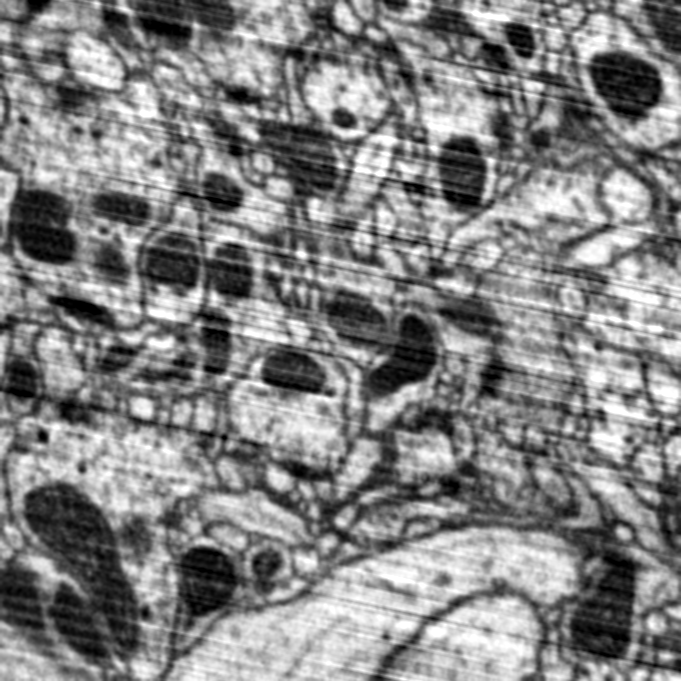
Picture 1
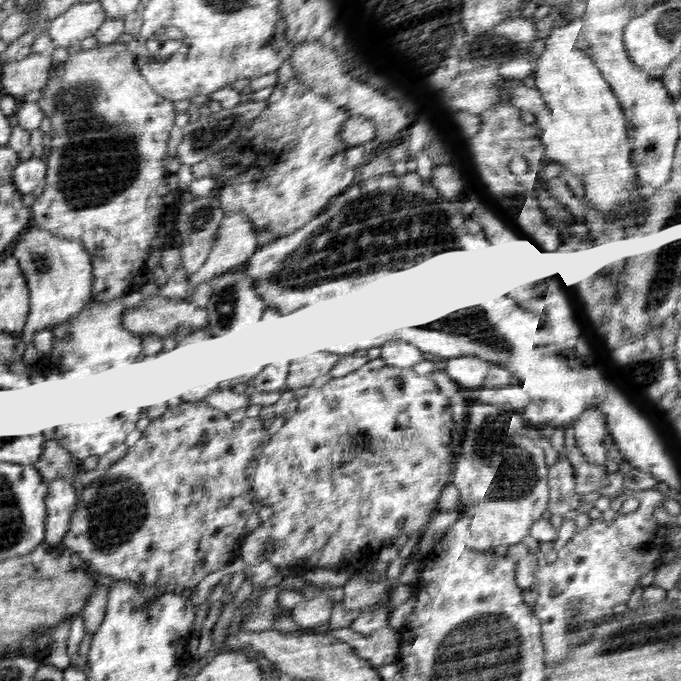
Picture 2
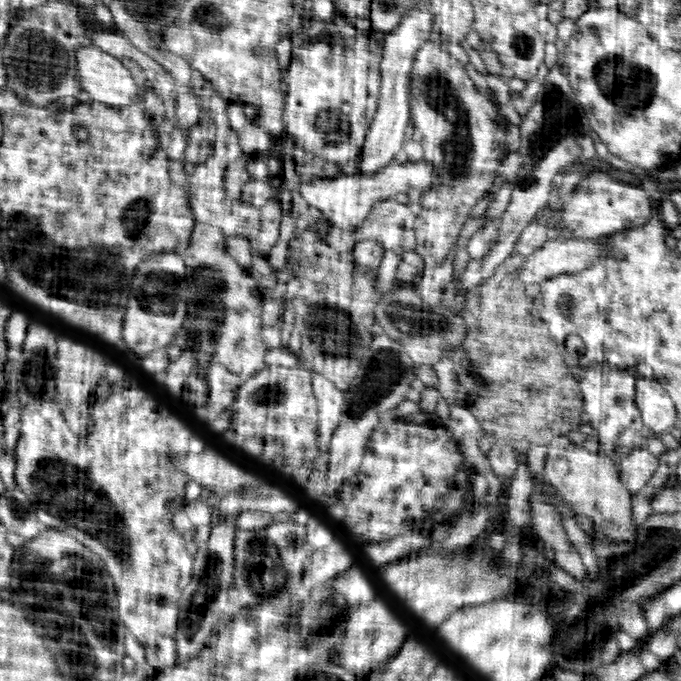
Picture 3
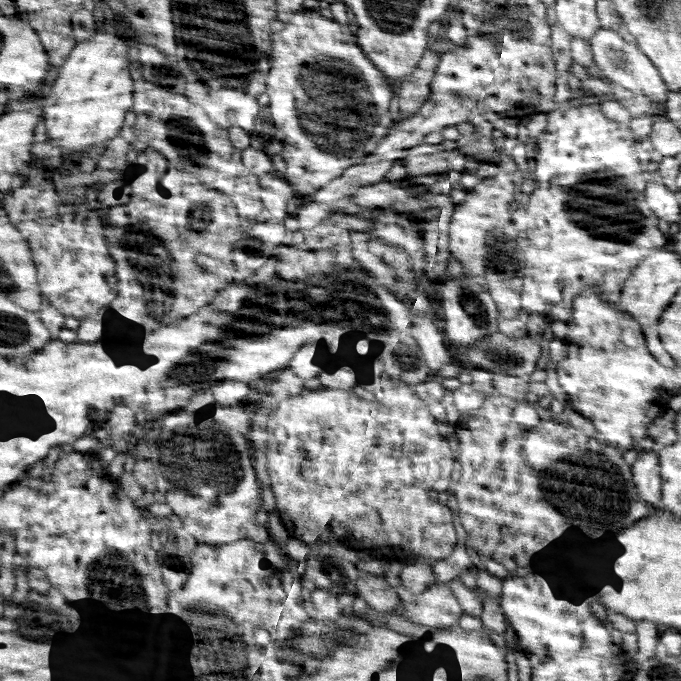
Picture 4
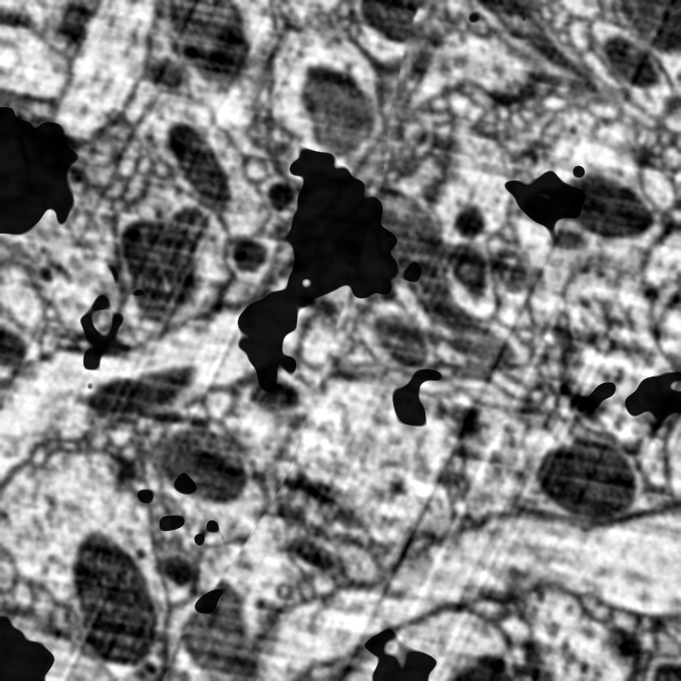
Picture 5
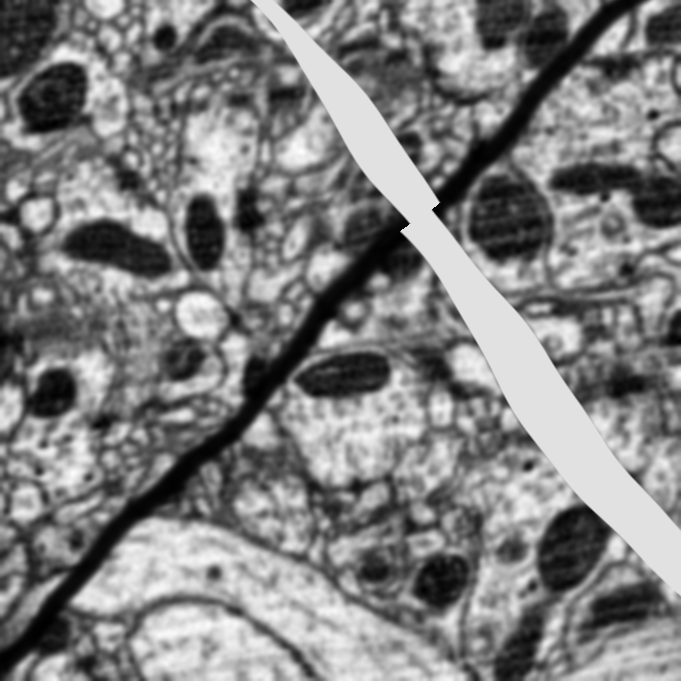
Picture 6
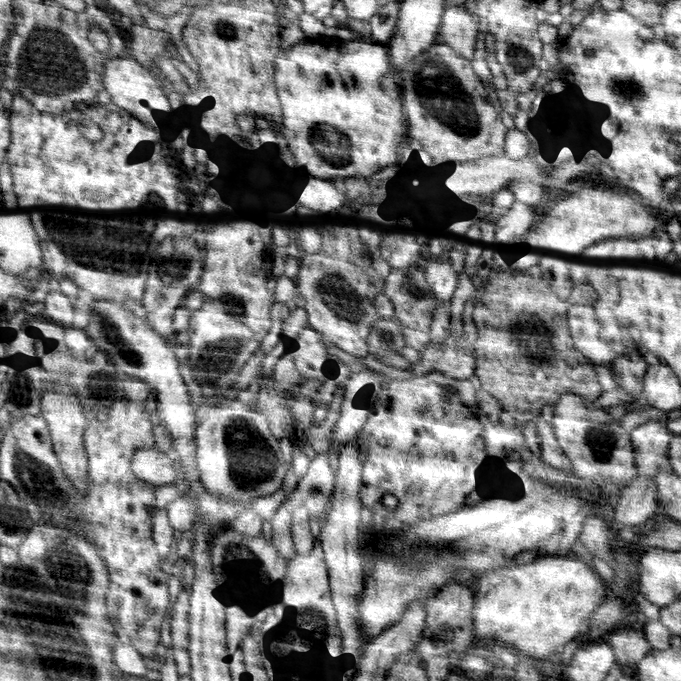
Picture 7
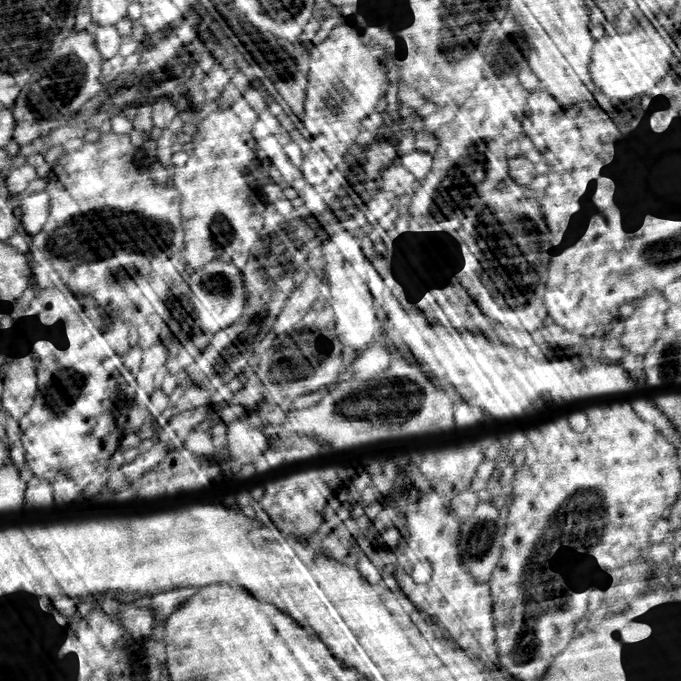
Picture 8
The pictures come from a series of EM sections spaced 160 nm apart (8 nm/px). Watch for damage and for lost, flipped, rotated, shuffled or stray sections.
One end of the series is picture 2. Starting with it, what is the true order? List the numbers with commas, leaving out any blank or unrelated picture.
2, 4, 5, 8, 6, 1, 3, 7

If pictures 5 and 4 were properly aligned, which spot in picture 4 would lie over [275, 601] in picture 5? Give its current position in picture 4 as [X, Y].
[263, 631]

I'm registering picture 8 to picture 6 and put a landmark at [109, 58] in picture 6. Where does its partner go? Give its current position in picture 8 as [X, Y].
[109, 50]

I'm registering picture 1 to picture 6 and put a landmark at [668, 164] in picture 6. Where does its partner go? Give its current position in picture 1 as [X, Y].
[20, 192]

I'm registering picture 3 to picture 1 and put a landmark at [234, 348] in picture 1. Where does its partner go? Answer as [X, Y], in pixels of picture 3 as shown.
[217, 368]

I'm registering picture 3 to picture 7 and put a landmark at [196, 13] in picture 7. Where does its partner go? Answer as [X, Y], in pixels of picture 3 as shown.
[192, 5]

